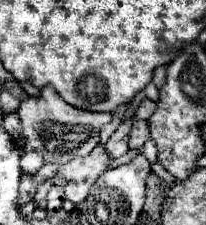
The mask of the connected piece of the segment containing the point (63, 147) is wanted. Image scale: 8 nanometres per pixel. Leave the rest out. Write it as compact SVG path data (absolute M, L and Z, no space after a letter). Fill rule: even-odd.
M43 87L39 97L29 97L17 109L17 115L23 123L23 137L19 145L25 151L37 149L43 153L45 163L67 163L75 157L85 157L99 143L99 129L111 121L109 113L91 113L75 109L65 103L53 87Z

